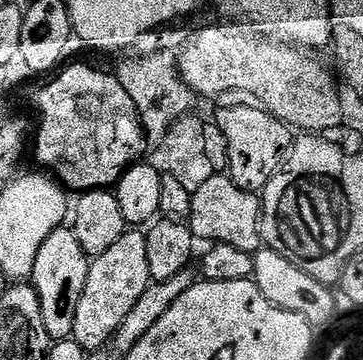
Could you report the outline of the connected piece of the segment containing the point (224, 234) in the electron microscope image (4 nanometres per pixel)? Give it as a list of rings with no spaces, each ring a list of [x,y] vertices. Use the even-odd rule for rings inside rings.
[[[213,173],[201,187],[191,192],[192,216],[190,226],[197,240],[205,239],[205,244],[221,243],[234,245],[234,249],[251,251],[260,250],[260,212],[262,199],[257,192],[238,189],[227,174]]]

